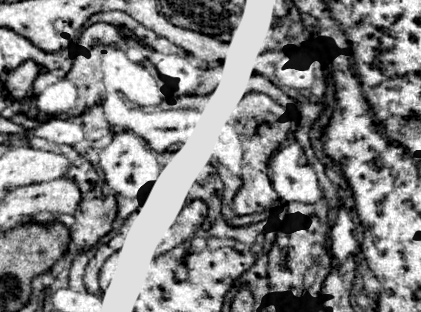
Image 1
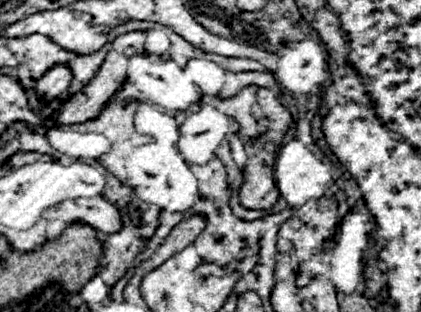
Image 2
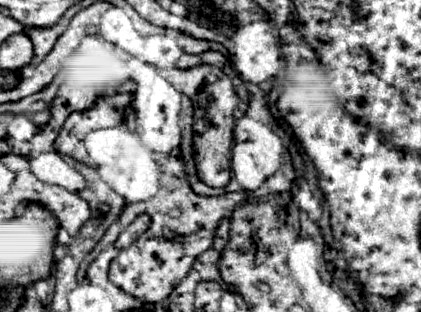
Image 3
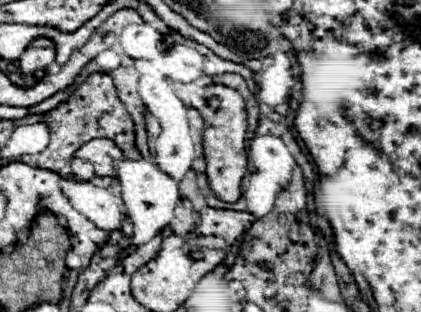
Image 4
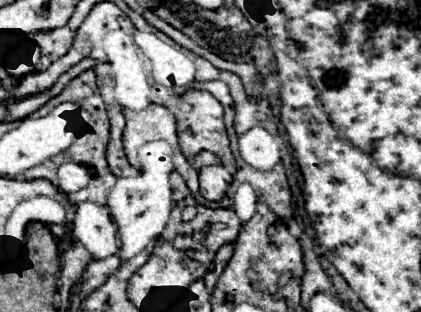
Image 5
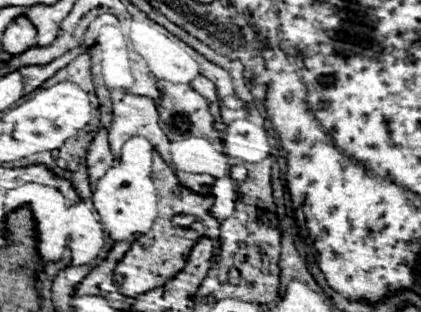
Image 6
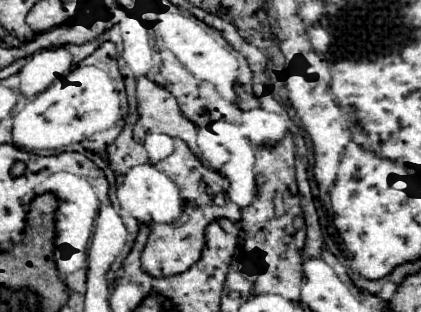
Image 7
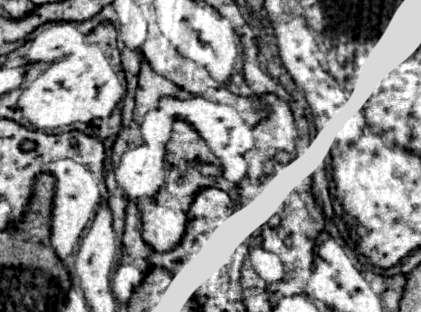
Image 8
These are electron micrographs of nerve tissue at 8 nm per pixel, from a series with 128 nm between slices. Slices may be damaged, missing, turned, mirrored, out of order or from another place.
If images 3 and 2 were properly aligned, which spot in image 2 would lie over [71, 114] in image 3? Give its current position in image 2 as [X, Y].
[114, 128]

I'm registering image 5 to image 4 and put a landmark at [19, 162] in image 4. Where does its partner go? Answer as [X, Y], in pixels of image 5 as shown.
[6, 179]

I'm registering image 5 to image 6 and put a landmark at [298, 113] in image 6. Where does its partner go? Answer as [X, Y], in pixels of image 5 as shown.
[307, 110]

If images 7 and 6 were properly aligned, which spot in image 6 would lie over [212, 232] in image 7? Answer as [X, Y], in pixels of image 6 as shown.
[187, 239]

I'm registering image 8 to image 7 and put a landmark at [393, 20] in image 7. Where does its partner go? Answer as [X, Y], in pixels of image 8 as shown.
[385, 0]

